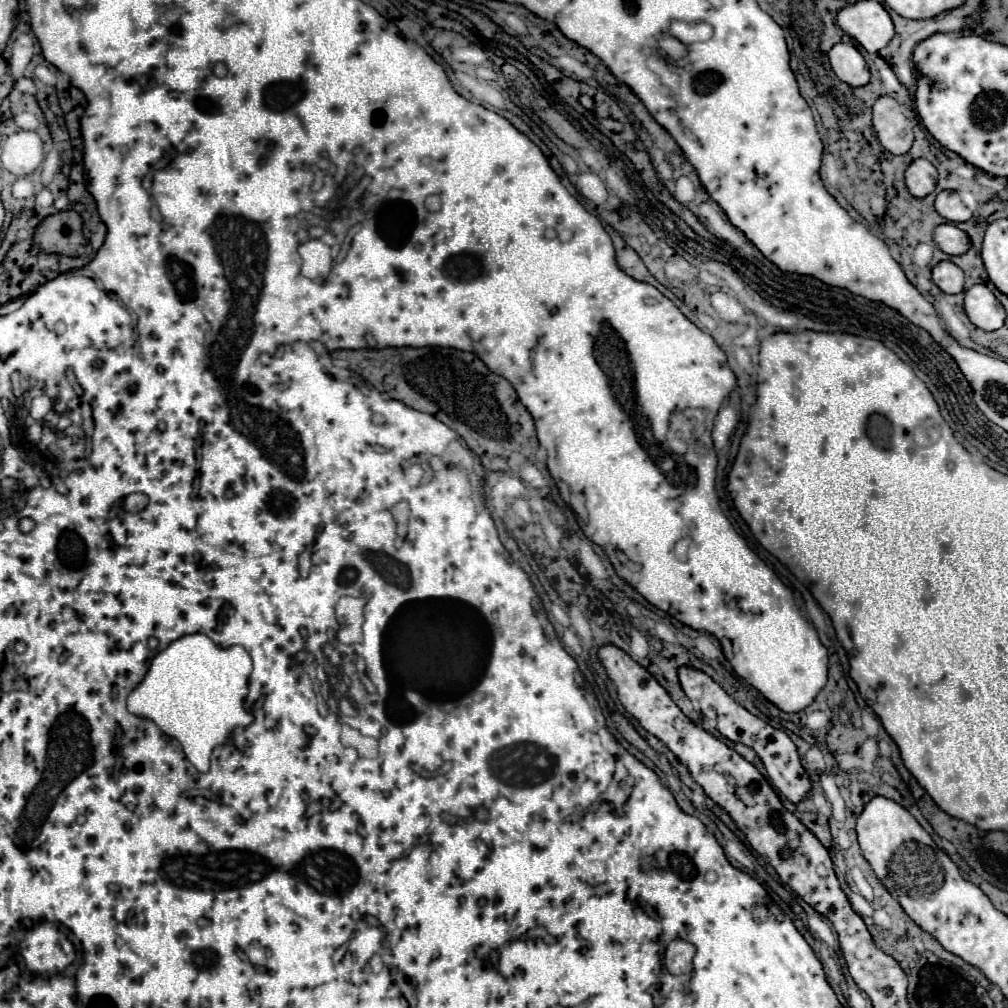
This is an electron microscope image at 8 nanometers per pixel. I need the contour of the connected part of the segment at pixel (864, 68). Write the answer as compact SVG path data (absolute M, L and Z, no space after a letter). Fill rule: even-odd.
M852 42L834 44L832 50L828 52L828 58L830 58L830 66L832 66L834 74L842 82L846 82L850 86L868 84L868 80L870 80L868 64Z

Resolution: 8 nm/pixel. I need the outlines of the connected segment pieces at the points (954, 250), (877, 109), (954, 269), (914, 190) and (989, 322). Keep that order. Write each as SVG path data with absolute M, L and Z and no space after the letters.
M940 224L934 230L934 244L946 254L964 254L970 248L970 238L954 224Z
M880 96L872 108L872 124L880 144L892 154L906 154L914 142L912 122L904 116L902 106L890 98Z
M950 260L938 262L932 268L932 280L946 294L960 294L964 290L964 272Z
M924 158L914 160L906 168L906 188L916 198L924 198L924 196L932 194L936 188L936 180L938 180L936 168Z
M974 284L970 290L966 290L964 310L970 322L980 330L998 330L1006 320L1002 304L984 284Z

